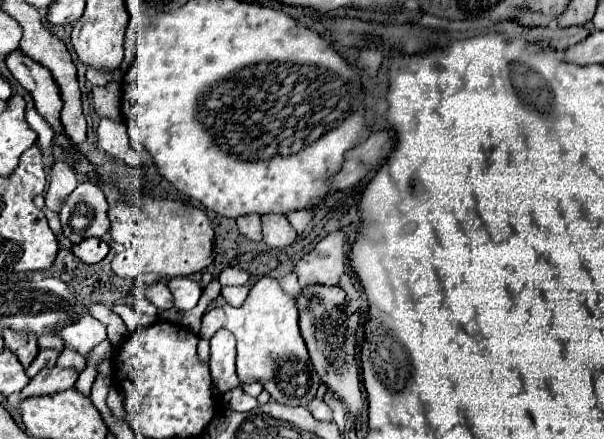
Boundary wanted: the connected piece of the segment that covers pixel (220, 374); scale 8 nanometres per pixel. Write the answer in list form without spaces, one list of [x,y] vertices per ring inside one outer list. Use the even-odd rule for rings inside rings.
[[[218,329],[210,339],[210,373],[220,393],[226,393],[228,389],[240,383],[234,371],[234,359],[236,359],[236,339],[232,337],[230,331]]]

